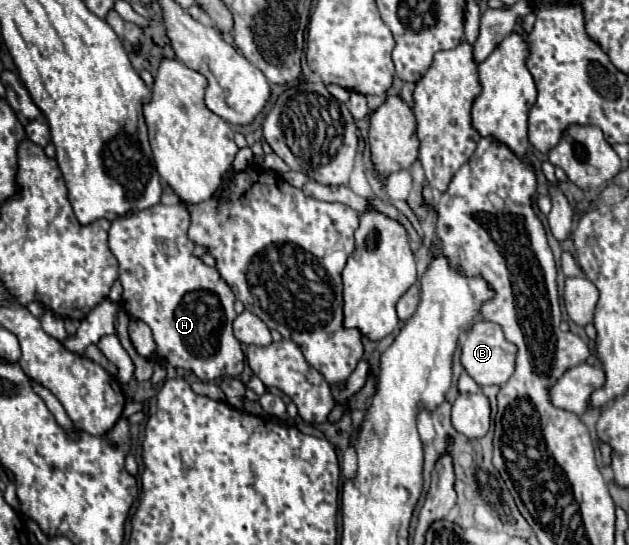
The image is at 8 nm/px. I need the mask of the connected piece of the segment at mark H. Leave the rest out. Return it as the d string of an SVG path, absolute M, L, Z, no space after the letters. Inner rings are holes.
M155 204L111 222L109 248L119 262L123 310L151 328L157 344L153 360L193 370L205 382L239 376L243 372L243 352L231 330L237 316L233 310L235 296L217 270L193 256L187 226L189 212L179 204Z

